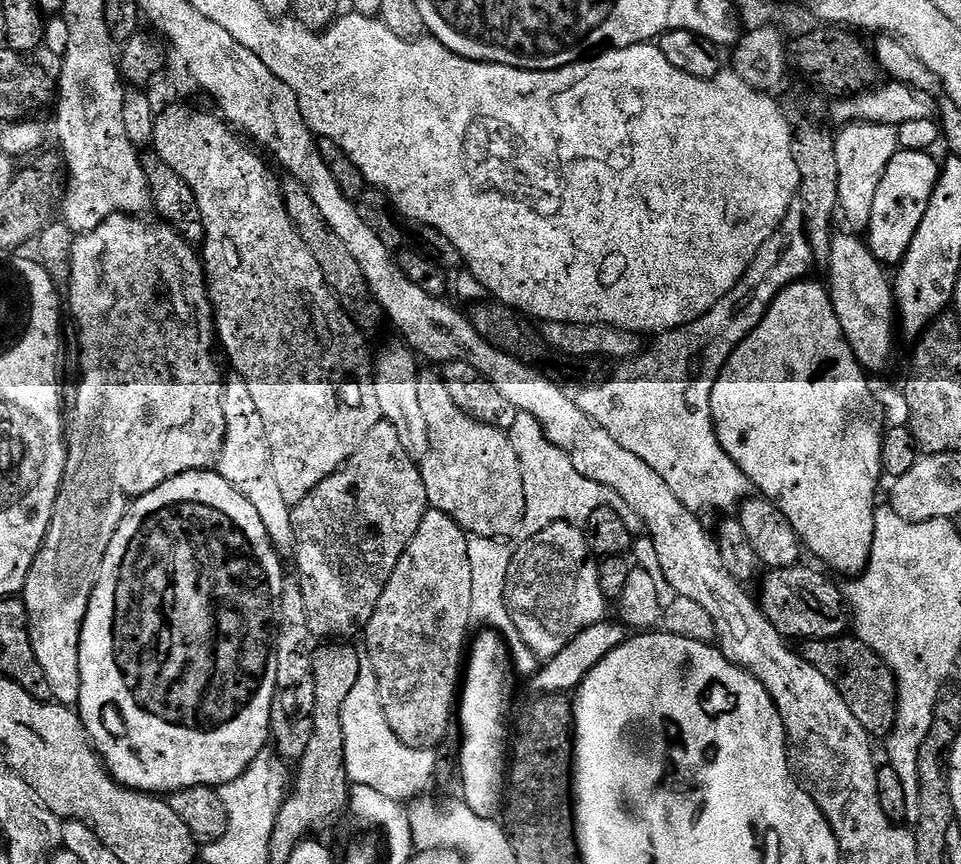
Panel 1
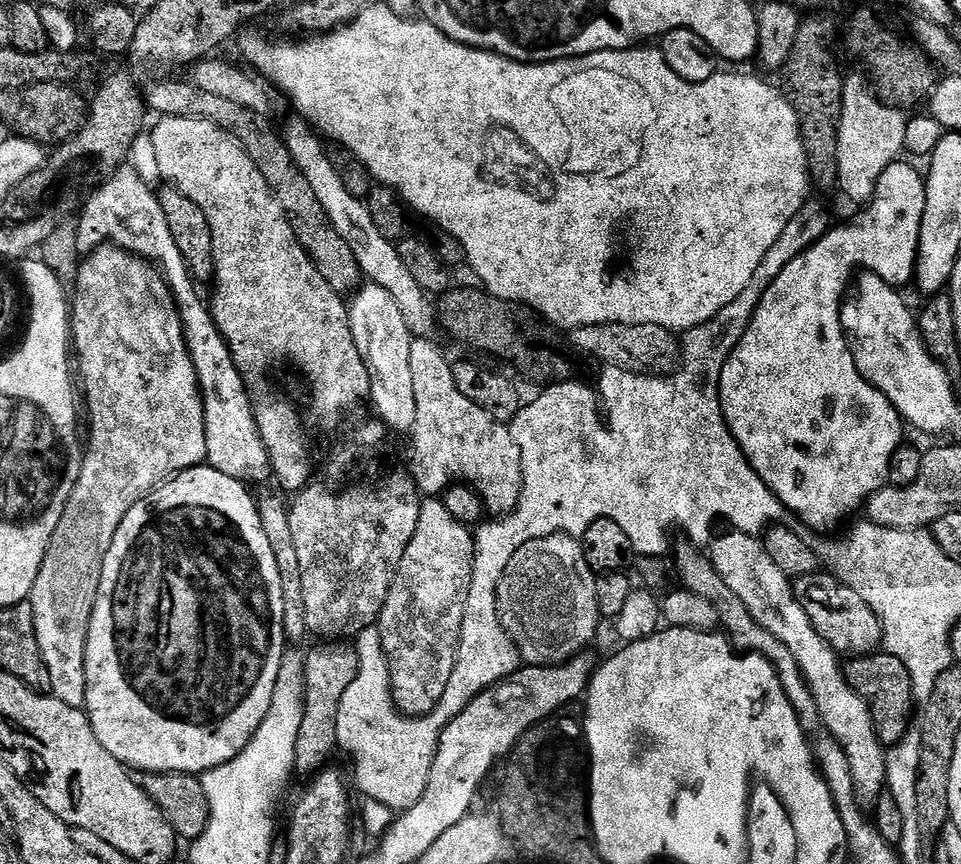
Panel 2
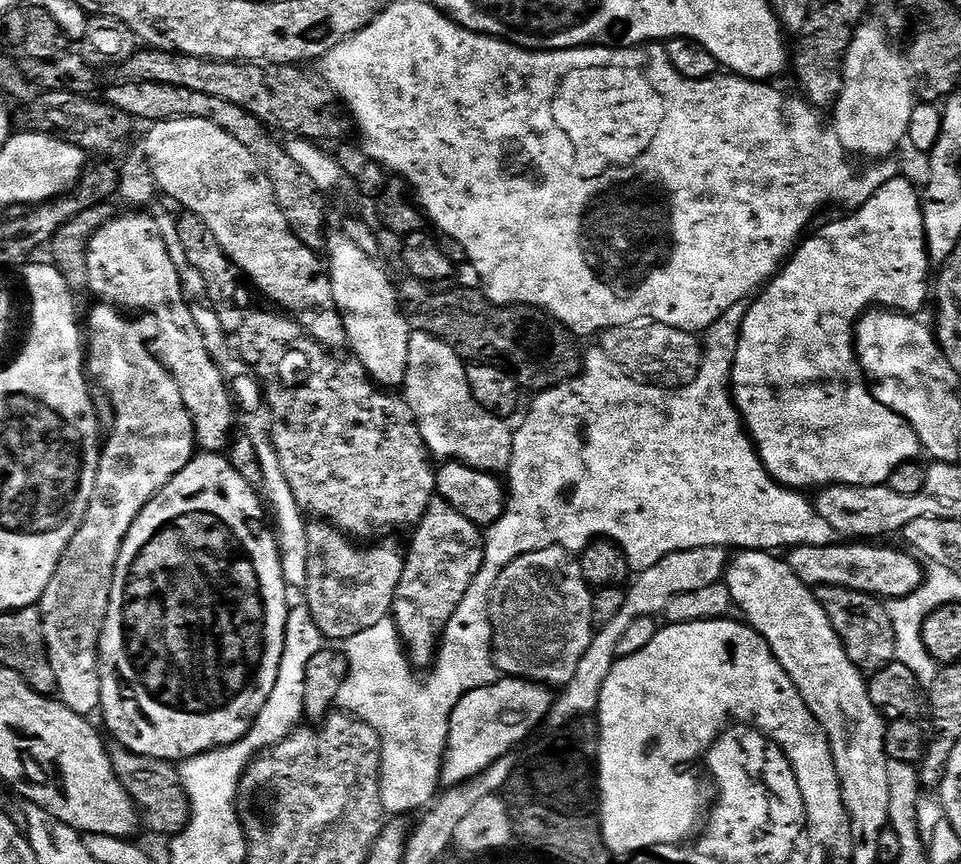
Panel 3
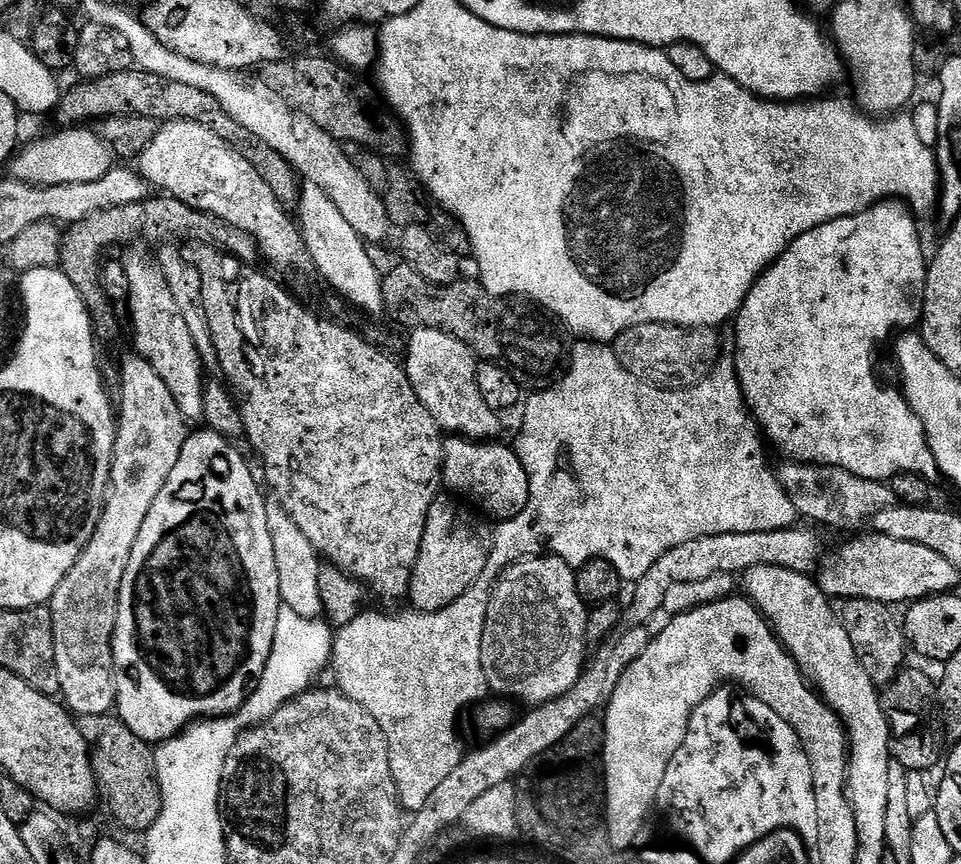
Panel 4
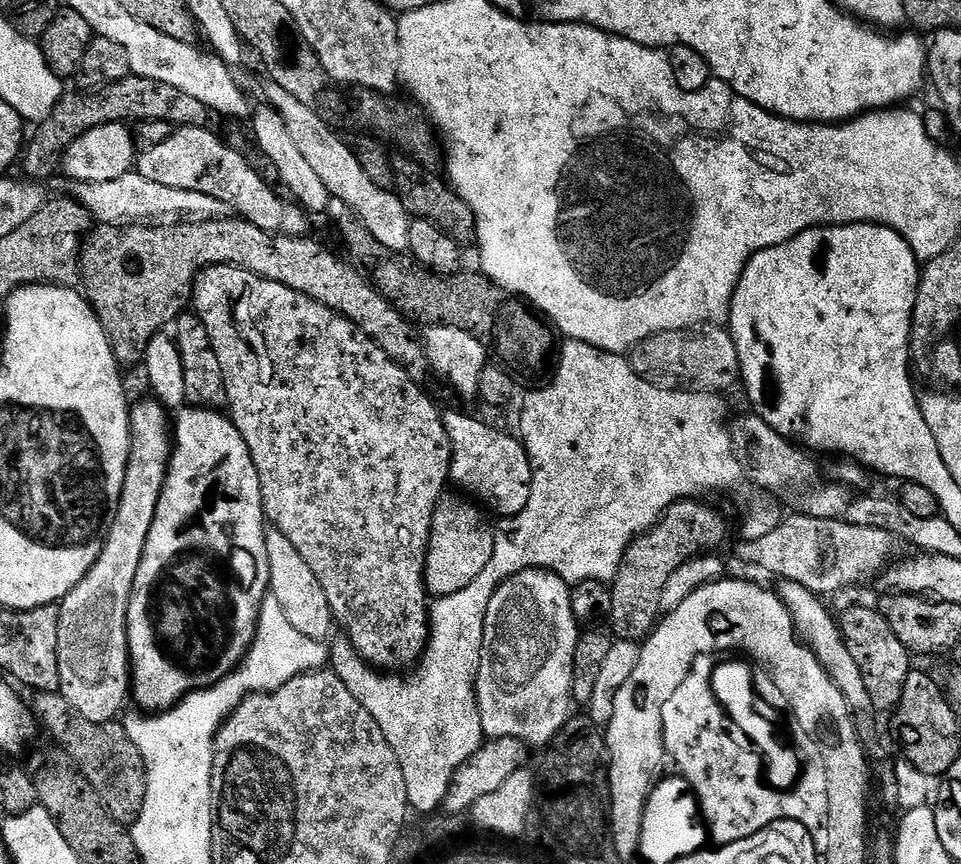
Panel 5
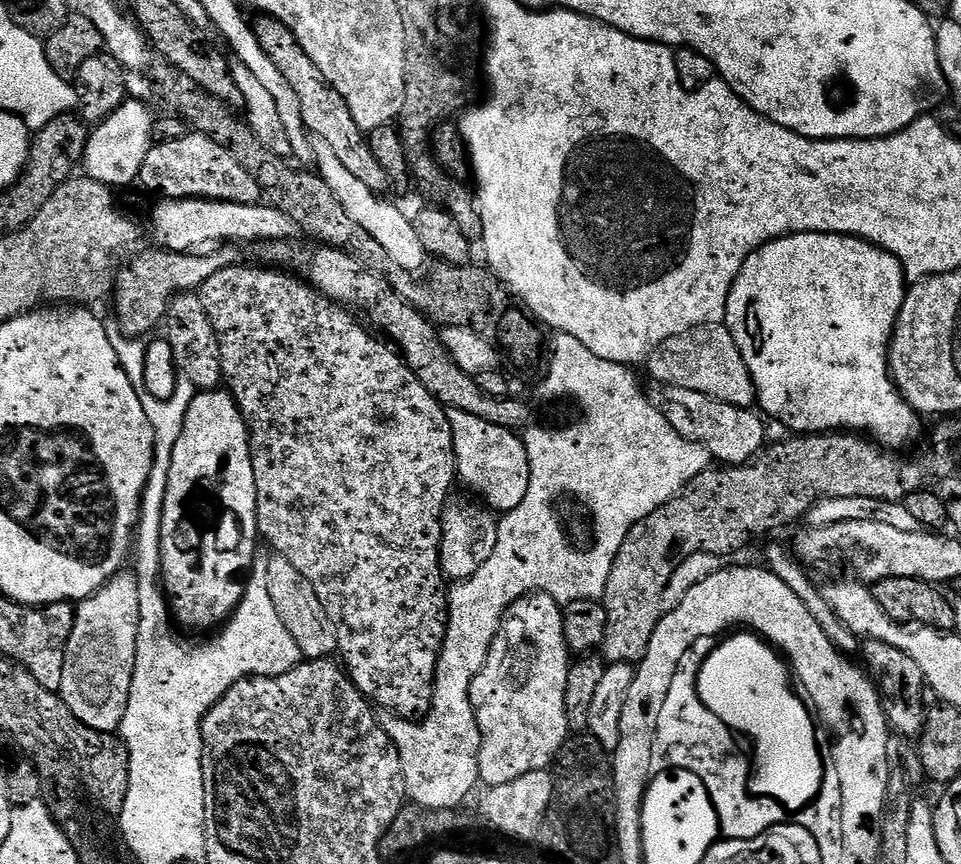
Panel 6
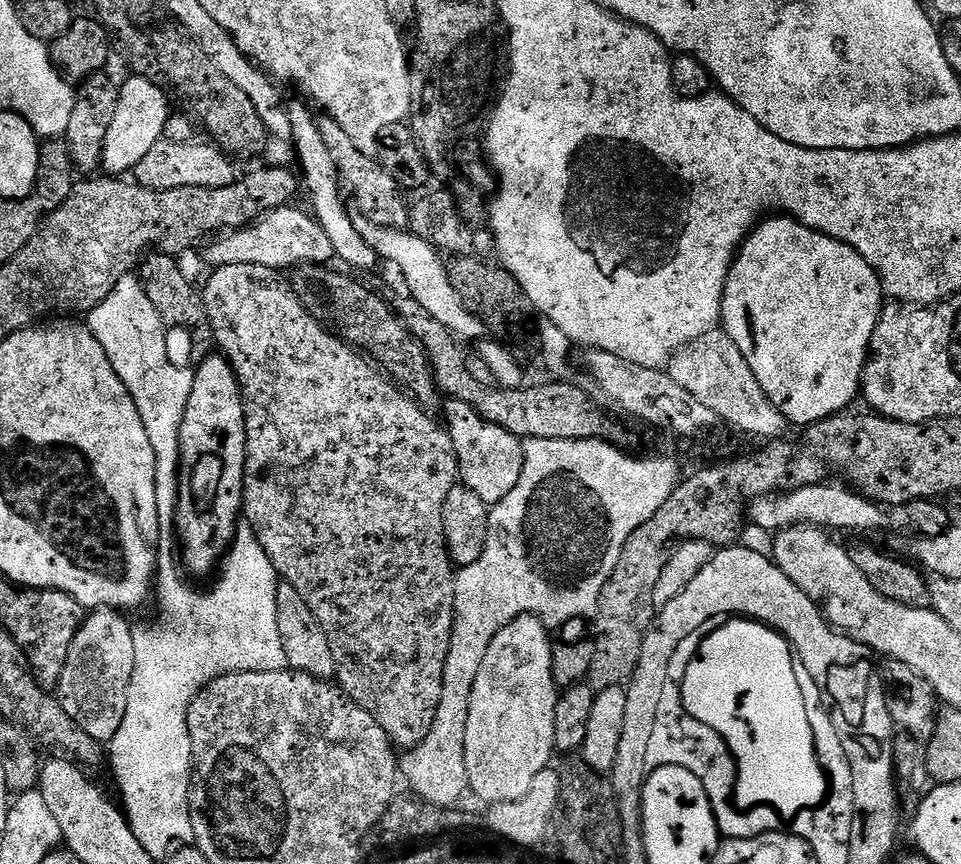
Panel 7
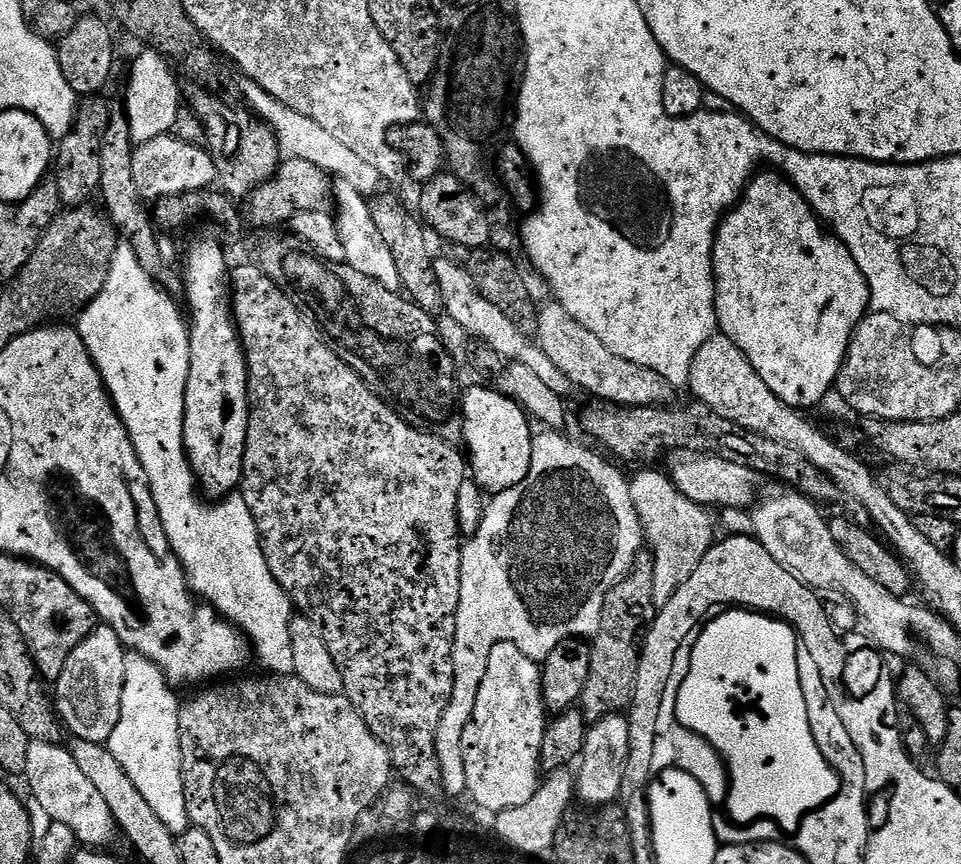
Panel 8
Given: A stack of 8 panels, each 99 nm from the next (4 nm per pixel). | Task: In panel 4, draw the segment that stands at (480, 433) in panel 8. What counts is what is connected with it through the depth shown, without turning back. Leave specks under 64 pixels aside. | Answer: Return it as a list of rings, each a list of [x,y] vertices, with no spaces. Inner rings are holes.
[[[445,439],[442,484],[453,492],[449,492],[453,497],[467,502],[473,509],[481,508],[486,515],[493,516],[496,522],[503,522],[513,520],[522,514],[522,510],[526,510],[526,502],[530,502],[530,478],[515,447],[508,445],[507,448],[504,444],[496,443],[500,442]]]

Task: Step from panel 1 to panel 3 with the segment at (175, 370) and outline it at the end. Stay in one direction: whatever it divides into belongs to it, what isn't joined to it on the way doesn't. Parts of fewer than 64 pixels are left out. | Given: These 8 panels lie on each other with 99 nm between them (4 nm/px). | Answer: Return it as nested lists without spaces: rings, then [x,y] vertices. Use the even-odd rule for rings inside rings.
[[[103,302],[95,306],[97,308],[88,316],[88,324],[86,320],[86,368],[91,379],[104,387],[116,417],[112,420],[112,433],[109,436],[107,433],[102,444],[98,478],[94,478],[94,498],[90,498],[86,518],[82,526],[78,526],[70,546],[66,546],[58,562],[58,570],[54,570],[54,578],[50,578],[50,586],[46,586],[46,594],[42,594],[38,605],[50,666],[54,666],[54,678],[58,678],[58,699],[74,710],[74,714],[87,717],[100,710],[100,639],[106,622],[106,610],[110,610],[110,590],[122,542],[141,510],[198,452],[192,412],[186,410],[186,402],[182,402],[178,382],[174,382],[164,363],[152,355],[146,336],[128,321],[131,319],[121,309]]]

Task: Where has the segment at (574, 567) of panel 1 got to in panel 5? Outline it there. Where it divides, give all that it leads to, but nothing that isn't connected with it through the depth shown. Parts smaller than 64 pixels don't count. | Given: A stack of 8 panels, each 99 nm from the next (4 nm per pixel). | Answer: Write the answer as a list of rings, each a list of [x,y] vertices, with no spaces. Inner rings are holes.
[[[527,568],[496,587],[490,606],[486,606],[484,645],[480,672],[476,675],[476,704],[480,707],[482,730],[488,740],[514,738],[525,746],[544,746],[563,730],[573,715],[574,654],[581,631],[581,625],[574,618],[572,588],[558,574],[546,568]]]

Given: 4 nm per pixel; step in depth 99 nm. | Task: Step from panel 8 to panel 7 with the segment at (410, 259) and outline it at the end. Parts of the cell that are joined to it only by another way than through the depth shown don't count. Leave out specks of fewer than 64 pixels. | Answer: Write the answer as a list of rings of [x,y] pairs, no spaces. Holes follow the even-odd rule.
[[[324,118],[319,121],[320,130],[322,132],[323,141],[330,150],[330,155],[334,158],[334,164],[340,172],[341,181],[347,187],[352,187],[356,194],[356,202],[360,206],[359,213],[368,220],[379,225],[380,228],[403,228],[409,227],[408,214],[410,211],[409,201],[404,201],[406,196],[405,189],[394,178],[394,174],[390,174],[390,170],[386,170],[379,159],[367,156],[354,144],[350,134],[346,134],[346,130],[331,118]]]

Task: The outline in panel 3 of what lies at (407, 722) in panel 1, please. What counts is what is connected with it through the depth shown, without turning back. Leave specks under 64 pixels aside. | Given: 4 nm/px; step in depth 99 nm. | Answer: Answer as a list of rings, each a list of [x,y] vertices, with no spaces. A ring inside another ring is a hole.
[[[439,498],[430,502],[412,534],[412,545],[406,548],[402,582],[398,582],[390,616],[396,621],[409,660],[417,669],[424,670],[436,659],[440,637],[482,566],[486,536],[470,518],[462,518],[450,502]]]

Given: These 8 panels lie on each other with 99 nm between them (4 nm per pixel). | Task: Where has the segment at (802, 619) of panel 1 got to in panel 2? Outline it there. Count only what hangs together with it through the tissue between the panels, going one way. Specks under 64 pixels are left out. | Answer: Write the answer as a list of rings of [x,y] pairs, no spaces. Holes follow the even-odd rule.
[[[817,570],[808,576],[801,576],[795,581],[794,587],[798,602],[802,606],[802,610],[806,610],[806,614],[812,620],[814,630],[818,630],[818,634],[822,634],[824,641],[841,657],[871,656],[883,645],[884,631],[882,622],[878,622],[878,614],[874,614],[874,610],[870,610],[870,606],[866,606],[866,602],[862,602],[859,594],[854,594],[854,590],[850,590],[850,586],[846,586],[831,572]]]

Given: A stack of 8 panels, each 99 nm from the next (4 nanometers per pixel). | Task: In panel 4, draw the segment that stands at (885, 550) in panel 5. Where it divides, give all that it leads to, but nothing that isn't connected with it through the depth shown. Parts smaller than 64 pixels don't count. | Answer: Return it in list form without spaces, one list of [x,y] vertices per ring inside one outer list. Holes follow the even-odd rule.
[[[793,526],[774,532],[754,534],[714,534],[692,539],[680,546],[672,547],[633,585],[632,601],[624,608],[623,623],[628,628],[647,625],[652,615],[659,613],[668,590],[683,582],[698,582],[712,578],[714,574],[730,574],[734,578],[748,573],[754,567],[785,567],[786,570],[812,574],[825,555],[826,547],[820,541],[815,527]]]

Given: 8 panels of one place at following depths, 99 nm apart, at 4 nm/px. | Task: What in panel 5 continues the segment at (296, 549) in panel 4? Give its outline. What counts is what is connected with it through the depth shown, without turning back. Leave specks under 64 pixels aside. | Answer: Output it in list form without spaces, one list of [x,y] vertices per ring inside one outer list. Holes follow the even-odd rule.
[[[272,540],[268,543],[270,594],[277,598],[282,612],[296,630],[301,631],[306,637],[325,641],[332,628],[334,629],[334,621],[332,612],[327,608],[321,583],[292,543],[285,540],[277,541]]]

